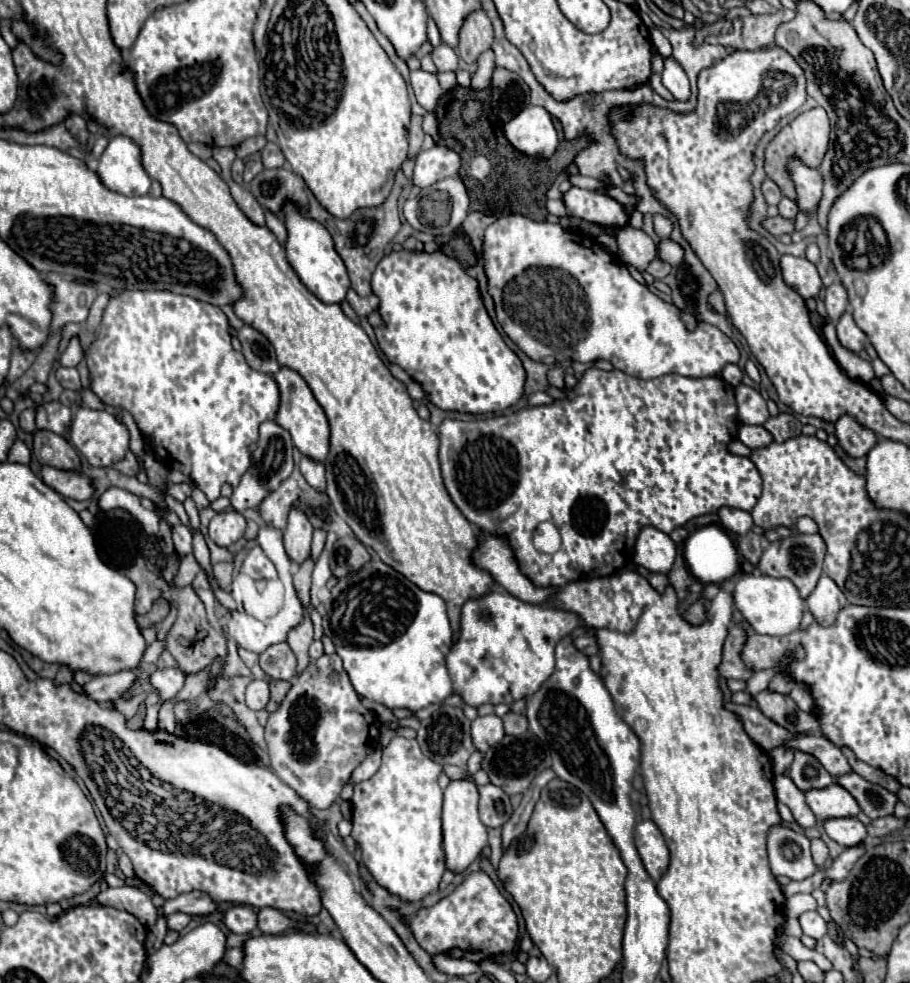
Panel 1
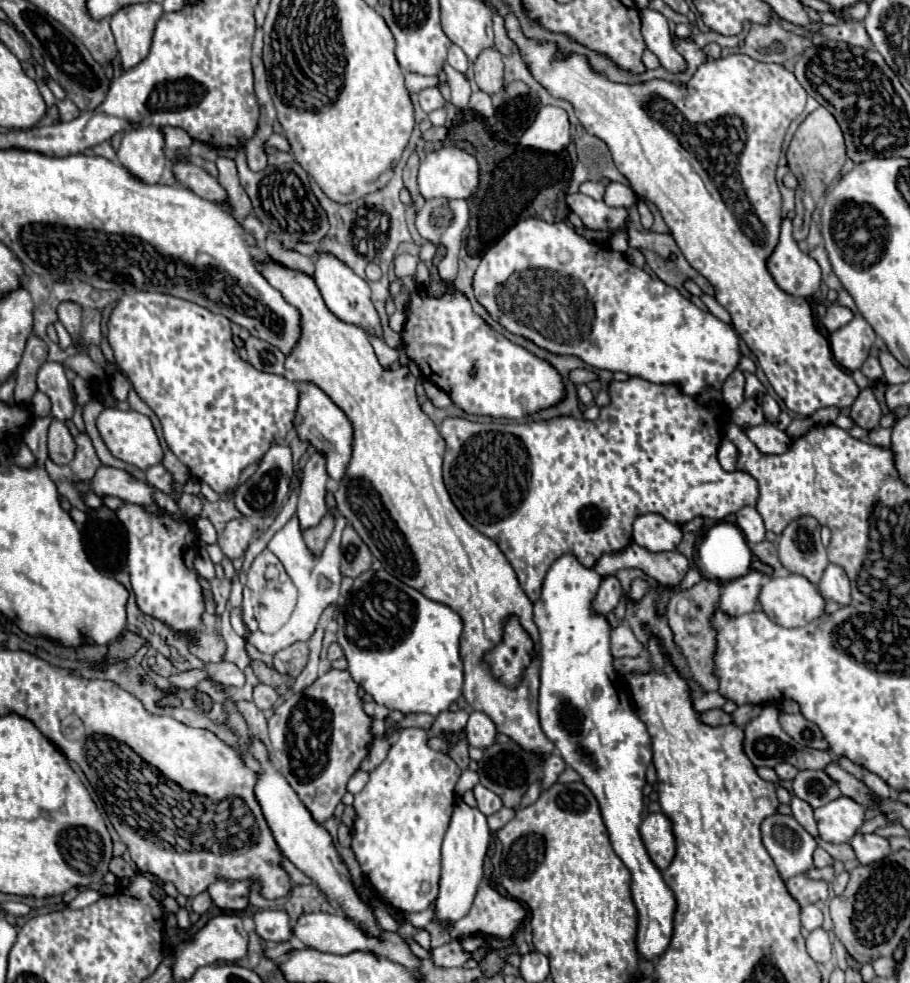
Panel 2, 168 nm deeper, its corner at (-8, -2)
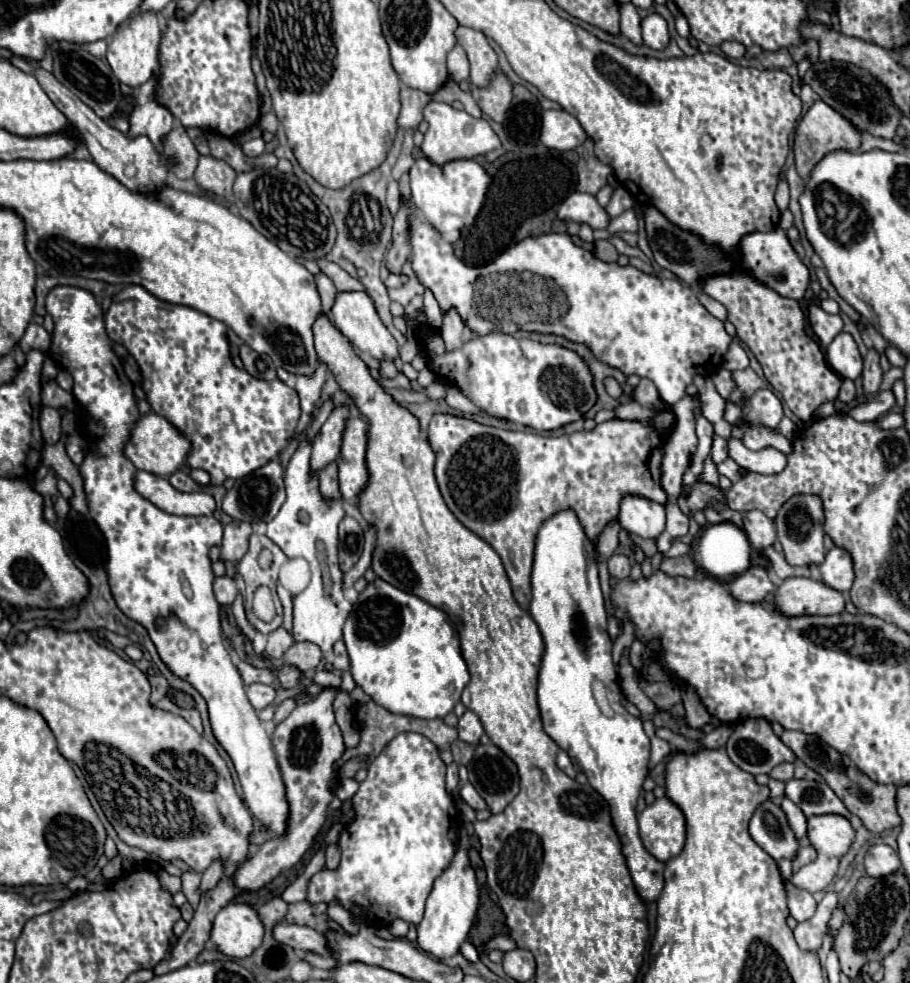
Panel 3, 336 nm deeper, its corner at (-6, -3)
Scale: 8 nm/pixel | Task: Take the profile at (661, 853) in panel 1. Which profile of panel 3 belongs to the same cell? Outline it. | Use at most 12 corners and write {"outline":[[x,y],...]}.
{"outline":[[669,797],[638,817],[643,847],[659,861],[683,851],[685,817]]}

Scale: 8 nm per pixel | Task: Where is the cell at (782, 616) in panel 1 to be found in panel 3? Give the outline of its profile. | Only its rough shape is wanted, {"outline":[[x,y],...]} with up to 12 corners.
{"outline":[[807,577],[785,579],[783,615],[837,615],[841,591]]}

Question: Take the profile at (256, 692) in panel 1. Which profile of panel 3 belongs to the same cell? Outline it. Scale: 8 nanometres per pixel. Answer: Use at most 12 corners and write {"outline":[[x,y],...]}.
{"outline":[[265,683],[247,687],[251,705],[261,711],[275,699],[275,689]]}

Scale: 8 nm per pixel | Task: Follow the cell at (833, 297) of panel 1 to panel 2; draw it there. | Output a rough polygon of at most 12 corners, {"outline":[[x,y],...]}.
{"outline":[[831,304],[823,324],[829,332],[853,320],[853,312],[841,304]]}

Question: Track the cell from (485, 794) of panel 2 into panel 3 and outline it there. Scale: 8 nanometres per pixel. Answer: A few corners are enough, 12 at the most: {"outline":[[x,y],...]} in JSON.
{"outline":[[471,783],[461,785],[459,795],[469,807],[485,809]]}

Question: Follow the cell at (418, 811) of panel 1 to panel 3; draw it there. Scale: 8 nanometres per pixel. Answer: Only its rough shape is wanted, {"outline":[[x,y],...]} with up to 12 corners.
{"outline":[[439,749],[371,761],[307,903],[417,925],[461,829]]}

